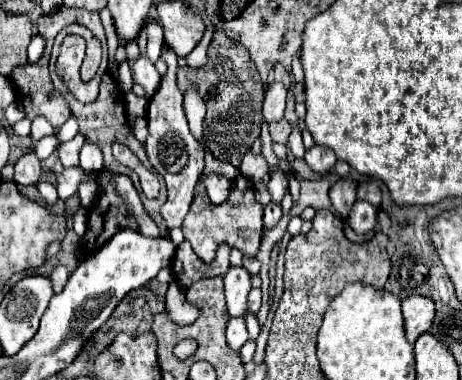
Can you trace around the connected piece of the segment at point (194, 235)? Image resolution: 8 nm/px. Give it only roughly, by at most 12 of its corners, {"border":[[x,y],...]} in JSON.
{"border":[[239,175],[213,205],[197,193],[181,229],[203,261],[221,243],[255,257],[263,205]]}

